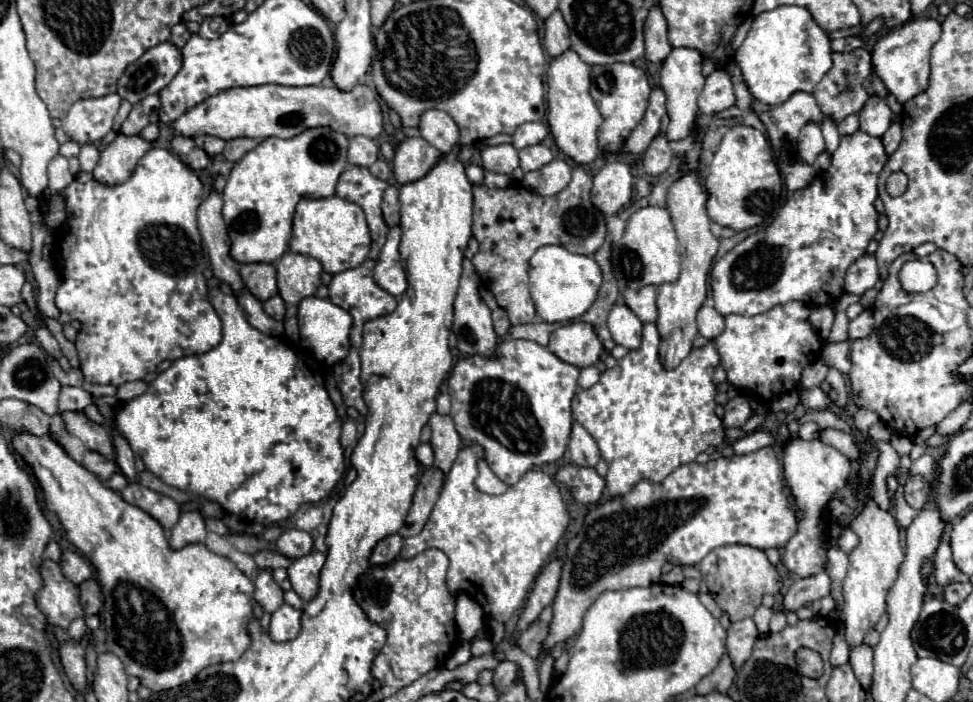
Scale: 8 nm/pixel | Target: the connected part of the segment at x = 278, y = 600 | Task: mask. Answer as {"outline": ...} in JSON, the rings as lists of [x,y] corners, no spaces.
{"outline":[[[262,570],[262,572],[256,576],[254,582],[256,582],[254,598],[256,598],[256,602],[258,602],[266,612],[272,614],[276,608],[280,608],[280,604],[284,604],[282,588],[274,582],[270,570]]]}

